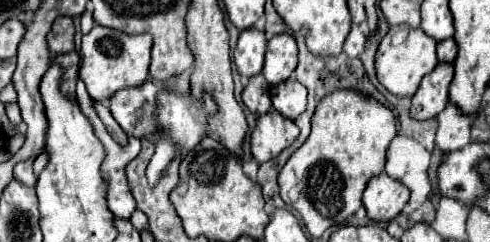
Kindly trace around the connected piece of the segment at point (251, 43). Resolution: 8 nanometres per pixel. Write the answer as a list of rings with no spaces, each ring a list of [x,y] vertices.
[[[245,29],[239,35],[233,59],[237,65],[239,75],[253,77],[259,75],[263,69],[263,55],[267,49],[267,37],[257,29]]]

